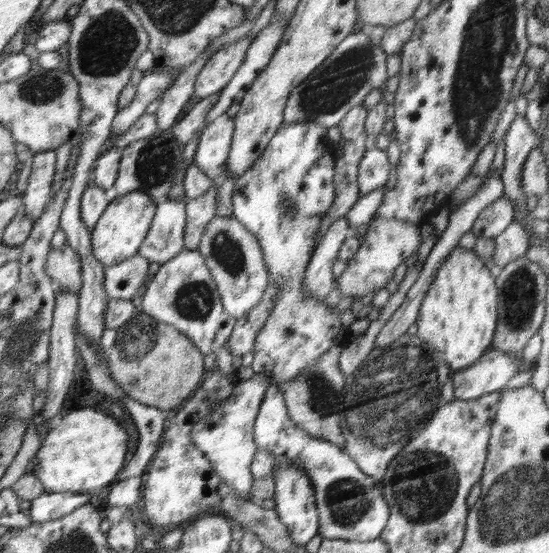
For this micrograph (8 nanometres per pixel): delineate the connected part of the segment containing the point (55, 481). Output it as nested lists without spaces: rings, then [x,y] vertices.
[[[75,408],[73,412],[64,414],[61,424],[44,433],[41,449],[36,454],[34,475],[40,479],[44,490],[49,492],[74,492],[99,494],[101,488],[111,487],[117,474],[125,466],[125,452],[127,452],[127,432],[113,420],[101,414],[101,410],[93,408]]]

